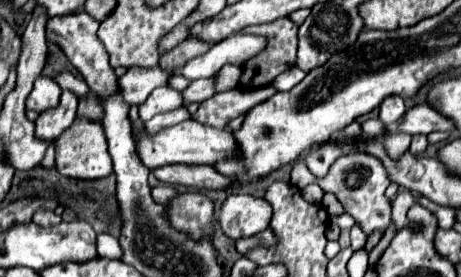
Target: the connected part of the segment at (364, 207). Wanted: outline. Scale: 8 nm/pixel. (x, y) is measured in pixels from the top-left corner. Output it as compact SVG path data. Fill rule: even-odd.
M348 154L344 158L338 158L332 166L330 172L324 178L316 178L308 166L304 164L304 160L298 160L292 168L294 180L290 180L296 188L304 188L308 184L318 184L322 188L322 192L332 192L340 204L344 206L344 212L348 216L354 218L354 222L362 228L362 232L366 236L370 236L374 230L382 230L386 232L388 224L390 224L390 202L386 198L386 188L388 188L388 174L384 174L384 166L380 166L380 162L376 162L376 158L368 156L368 154Z

